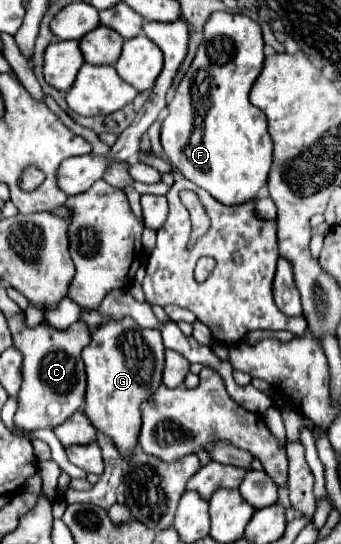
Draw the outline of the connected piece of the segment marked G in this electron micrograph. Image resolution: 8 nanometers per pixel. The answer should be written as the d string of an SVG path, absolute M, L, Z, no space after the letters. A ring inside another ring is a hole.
M132 318L122 320L106 320L96 330L92 330L92 342L82 350L82 360L86 364L88 388L86 388L86 404L84 414L96 424L96 428L110 436L122 454L136 446L138 430L142 424L140 404L150 398L150 394L162 384L162 366L164 366L164 344L160 332L156 328L142 328Z

